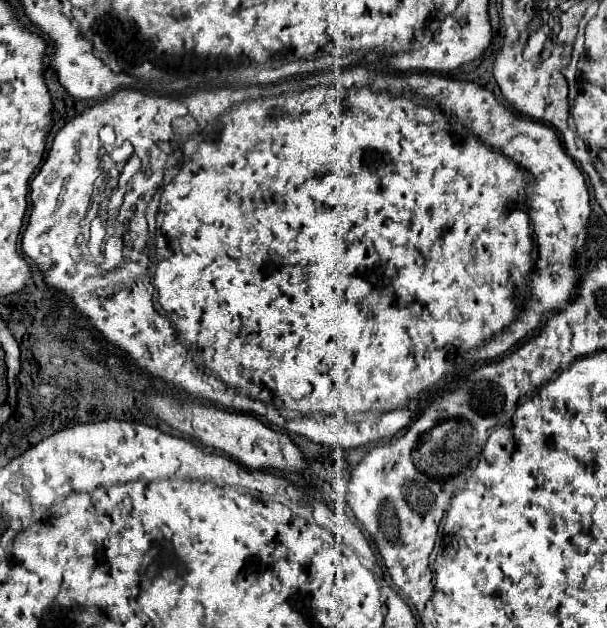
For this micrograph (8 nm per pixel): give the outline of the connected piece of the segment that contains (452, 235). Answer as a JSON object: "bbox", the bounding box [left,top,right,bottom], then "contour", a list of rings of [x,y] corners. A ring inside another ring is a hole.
{"bbox":[21,72,591,448],"contour":[[[369,72],[369,78],[371,78],[371,80],[387,80],[387,92],[393,92],[393,94],[395,94],[395,92],[409,92],[409,94],[413,94],[413,96],[419,96],[419,98],[425,98],[425,100],[435,100],[435,102],[437,102],[437,104],[439,104],[439,106],[441,106],[441,108],[439,108],[439,106],[435,106],[435,104],[427,104],[427,102],[425,102],[425,100],[417,100],[417,98],[413,98],[413,96],[391,96],[391,94],[387,94],[387,92],[381,92],[381,90],[375,90],[375,88],[351,88],[351,90],[343,90],[343,88],[341,88],[341,90],[339,90],[339,88],[335,88],[335,86],[315,86],[315,88],[309,88],[309,90],[303,90],[303,92],[287,92],[287,94],[281,94],[281,96],[271,96],[271,98],[259,98],[259,100],[247,100],[247,102],[241,102],[241,104],[237,104],[237,106],[233,106],[233,110],[231,110],[231,112],[229,112],[229,114],[225,114],[225,116],[223,116],[223,118],[221,118],[221,120],[219,120],[219,122],[217,122],[217,124],[213,124],[213,126],[209,126],[209,128],[207,128],[207,130],[205,130],[205,132],[203,132],[203,134],[201,134],[201,138],[203,138],[203,140],[201,140],[201,142],[199,142],[199,148],[197,148],[197,150],[195,150],[195,152],[193,152],[193,154],[191,154],[191,153],[188,153],[188,143],[187,143],[187,144],[185,144],[185,140],[189,140],[189,138],[193,138],[193,136],[195,136],[195,134],[197,134],[197,132],[201,132],[201,130],[203,130],[203,128],[205,128],[205,126],[207,126],[207,124],[209,124],[209,122],[213,122],[213,120],[215,120],[215,118],[219,118],[219,116],[221,116],[221,114],[219,114],[219,112],[223,112],[223,110],[225,110],[225,108],[223,108],[223,106],[219,106],[219,104],[221,104],[221,96],[225,96],[225,94],[229,94],[229,100],[231,100],[231,104],[233,104],[233,102],[237,102],[237,98],[235,98],[235,92],[233,92],[233,90],[217,90],[217,88],[215,88],[215,90],[197,90],[197,92],[195,92],[195,94],[191,94],[191,96],[183,96],[183,100],[175,100],[175,98],[167,98],[167,96],[151,96],[151,94],[141,94],[141,90],[131,90],[131,88],[125,88],[125,90],[119,90],[119,92],[117,92],[117,94],[113,94],[113,96],[111,96],[111,98],[109,98],[109,100],[105,100],[105,102],[103,102],[103,104],[97,104],[97,106],[93,106],[93,108],[89,108],[89,110],[85,110],[85,112],[83,112],[83,114],[79,114],[79,116],[75,116],[75,118],[73,118],[73,120],[69,120],[69,122],[67,122],[67,124],[65,124],[65,126],[63,126],[63,128],[61,128],[61,130],[59,130],[59,132],[57,132],[57,136],[55,136],[55,140],[53,140],[53,146],[51,146],[51,152],[49,152],[49,158],[47,158],[47,160],[45,160],[45,164],[43,164],[43,166],[41,166],[41,170],[39,170],[39,174],[37,174],[37,176],[35,176],[35,178],[33,178],[33,182],[31,182],[31,188],[33,188],[33,194],[31,194],[31,200],[33,200],[33,212],[31,212],[31,218],[29,218],[29,226],[27,226],[27,230],[25,230],[25,234],[23,234],[23,244],[21,244],[21,248],[23,248],[23,252],[25,252],[25,254],[27,254],[27,256],[29,256],[29,258],[31,258],[31,260],[33,260],[33,262],[35,262],[35,264],[37,264],[37,268],[39,268],[39,270],[41,270],[41,272],[43,272],[43,274],[45,274],[45,282],[47,282],[47,284],[49,284],[49,286],[51,286],[51,288],[55,288],[55,290],[59,290],[59,292],[63,292],[63,294],[65,294],[65,296],[69,296],[69,298],[71,298],[71,302],[73,302],[73,306],[75,306],[75,310],[77,310],[77,312],[81,312],[81,314],[83,314],[83,316],[85,316],[85,318],[89,318],[89,326],[91,326],[91,328],[95,328],[95,330],[97,330],[97,332],[99,332],[99,336],[101,336],[101,338],[103,338],[103,340],[107,340],[107,342],[109,342],[109,344],[113,344],[113,346],[117,346],[117,348],[119,348],[119,350],[123,350],[123,354],[127,354],[127,356],[129,356],[129,362],[131,362],[131,364],[137,364],[137,366],[139,366],[139,368],[141,368],[141,370],[143,370],[143,372],[145,372],[145,374],[149,374],[149,376],[153,376],[153,378],[159,378],[159,380],[163,380],[163,382],[169,382],[169,384],[171,384],[171,386],[173,386],[173,388],[175,388],[175,390],[179,390],[179,392],[187,392],[187,396],[189,396],[189,394],[191,394],[191,396],[193,396],[193,398],[205,398],[205,400],[211,400],[211,402],[215,402],[215,404],[219,404],[219,406],[223,406],[223,408],[233,408],[233,410],[241,410],[241,412],[247,412],[247,414],[255,414],[255,416],[261,416],[261,418],[265,418],[265,420],[267,420],[267,422],[269,422],[269,424],[275,424],[275,426],[281,426],[281,428],[285,428],[285,430],[289,430],[289,432],[295,432],[295,434],[301,434],[301,436],[307,436],[307,438],[309,438],[309,440],[313,440],[313,442],[319,442],[319,444],[329,444],[329,446],[335,446],[335,444],[339,444],[339,446],[343,446],[343,448],[355,448],[355,446],[361,446],[361,444],[369,444],[369,442],[379,442],[379,440],[389,440],[389,438],[391,438],[391,436],[395,436],[395,432],[397,432],[397,430],[399,430],[399,428],[403,428],[403,426],[407,426],[407,424],[409,424],[409,422],[411,422],[411,416],[413,416],[413,410],[409,410],[409,414],[407,414],[407,416],[405,416],[405,410],[397,410],[397,412],[389,412],[389,410],[395,410],[395,408],[403,408],[403,406],[407,406],[407,402],[409,402],[409,400],[411,400],[411,398],[417,398],[417,396],[419,396],[419,394],[421,394],[421,392],[425,392],[425,390],[435,390],[435,388],[437,388],[437,386],[443,386],[443,384],[447,384],[447,382],[451,382],[451,380],[453,380],[453,376],[455,376],[455,364],[451,364],[451,362],[449,362],[449,350],[451,350],[451,348],[455,348],[455,350],[471,350],[471,348],[475,348],[475,344],[483,344],[483,340],[489,340],[489,342],[487,342],[487,344],[483,344],[483,346],[479,346],[479,348],[475,348],[475,350],[473,350],[473,352],[471,352],[471,356],[473,356],[473,360],[479,360],[479,362],[485,362],[485,360],[493,360],[493,358],[499,358],[499,356],[503,356],[503,354],[505,354],[505,352],[509,352],[509,350],[511,350],[511,348],[513,348],[513,346],[515,346],[515,344],[517,344],[517,342],[519,342],[519,340],[523,340],[523,338],[525,338],[525,336],[529,336],[529,334],[531,334],[531,332],[533,332],[533,330],[537,330],[537,328],[539,328],[539,324],[541,324],[541,318],[543,318],[543,314],[545,314],[545,312],[549,312],[549,310],[559,310],[559,308],[563,308],[563,306],[565,306],[565,304],[567,304],[567,302],[569,302],[569,300],[571,300],[571,296],[573,296],[573,290],[575,290],[575,284],[577,284],[577,280],[579,280],[579,276],[577,276],[577,266],[575,266],[575,258],[577,258],[577,254],[579,254],[579,250],[581,250],[581,248],[583,248],[583,244],[585,244],[585,238],[587,238],[587,220],[589,220],[589,214],[591,214],[591,206],[589,206],[589,192],[587,192],[587,186],[585,186],[585,178],[583,178],[583,174],[581,174],[581,170],[579,170],[579,168],[577,168],[577,166],[575,166],[575,160],[571,160],[571,158],[569,158],[569,156],[567,156],[567,154],[565,154],[565,150],[563,150],[563,146],[561,146],[561,140],[559,140],[559,136],[557,136],[557,132],[555,132],[555,130],[553,130],[553,128],[549,128],[549,126],[547,126],[547,124],[541,124],[541,122],[535,122],[535,120],[529,120],[529,118],[523,118],[523,116],[515,116],[515,114],[513,114],[513,112],[509,112],[509,110],[507,110],[507,108],[505,108],[505,106],[503,106],[503,104],[499,104],[499,102],[497,102],[497,100],[495,100],[495,96],[493,96],[493,94],[491,94],[491,92],[489,92],[489,90],[485,90],[485,88],[481,88],[481,86],[477,86],[477,84],[473,84],[473,82],[459,82],[459,80],[451,80],[451,78],[445,78],[445,76],[439,76],[439,74],[427,74],[427,72],[417,72],[417,74],[375,74],[375,72]],[[449,116],[457,116],[457,118],[459,118],[459,120],[461,120],[461,122],[463,122],[463,124],[465,124],[465,126],[467,126],[467,128],[469,128],[469,130],[467,130],[467,128],[465,128],[465,126],[463,126],[463,124],[459,124],[459,122],[455,122],[455,120],[451,120],[451,118],[449,118]],[[159,142],[177,142],[177,144],[182,144],[182,145],[176,145],[176,144],[173,144],[173,145],[171,145],[171,152],[172,152],[172,154],[173,154],[173,157],[174,157],[174,159],[173,159],[173,160],[171,160],[171,156],[165,156],[165,152],[163,152],[163,150],[159,150],[159,146],[157,146],[157,144],[159,144]],[[131,156],[139,156],[139,158],[141,158],[141,160],[143,160],[143,172],[141,172],[141,174],[139,174],[139,176],[137,176],[137,178],[133,178],[133,180],[131,180],[131,188],[133,188],[133,190],[129,190],[129,192],[127,192],[127,196],[125,196],[125,202],[121,202],[121,204],[117,204],[117,202],[113,202],[113,200],[111,200],[111,198],[113,198],[113,196],[115,196],[115,192],[119,192],[119,176],[121,176],[121,174],[123,174],[123,168],[125,168],[125,162],[127,162],[127,160],[129,160],[129,158],[131,158]],[[169,160],[171,160],[171,161],[176,161],[176,163],[177,163],[177,164],[176,164],[176,165],[175,165],[175,164],[174,164],[174,165],[173,165],[173,166],[172,166],[172,167],[169,167],[169,168],[167,168],[167,164],[169,164]],[[97,164],[99,164],[99,173],[98,173],[98,177],[97,177],[97,178],[96,178],[96,180],[95,180],[95,183],[94,183],[94,191],[93,191],[93,193],[92,193],[92,196],[91,196],[91,186],[93,186],[93,184],[91,184],[91,182],[93,182],[93,172],[97,172]],[[83,178],[87,178],[87,186],[85,186],[85,190],[87,190],[87,196],[91,196],[91,198],[90,198],[90,199],[91,199],[91,202],[90,202],[90,206],[89,206],[89,209],[88,209],[88,212],[87,212],[87,214],[86,214],[86,216],[85,216],[85,218],[84,218],[84,219],[82,219],[82,221],[81,221],[81,228],[82,228],[82,229],[81,229],[81,233],[80,233],[80,234],[79,234],[79,218],[81,218],[81,216],[79,216],[79,214],[81,214],[81,212],[83,212],[83,210],[81,210],[81,208],[83,208]],[[525,186],[527,186],[527,200],[525,200],[525,204],[527,204],[527,212],[525,212],[525,210],[523,210],[523,208],[521,208],[521,206],[523,206],[523,202],[521,202],[521,200],[523,200],[523,188],[525,188]],[[157,190],[158,190],[158,191],[160,191],[160,197],[161,197],[161,206],[159,206],[159,214],[157,214],[157,226],[159,226],[159,232],[157,232],[157,246],[155,246],[155,258],[157,258],[157,268],[155,268],[155,291],[154,291],[154,294],[153,294],[153,284],[151,284],[151,282],[149,282],[149,278],[139,278],[139,276],[147,276],[147,272],[149,272],[149,270],[147,270],[147,268],[149,268],[149,252],[147,252],[147,248],[135,248],[135,252],[131,252],[131,260],[123,260],[123,262],[119,262],[119,268],[117,268],[117,270],[103,270],[103,262],[105,262],[105,240],[107,240],[107,238],[109,238],[109,236],[111,236],[111,234],[119,234],[119,235],[122,235],[122,234],[120,234],[120,232],[119,232],[119,231],[118,231],[118,227],[119,227],[119,225],[120,225],[120,224],[121,224],[121,223],[120,223],[120,222],[119,222],[119,221],[118,221],[118,220],[117,220],[117,218],[118,218],[118,215],[119,215],[119,211],[120,211],[120,208],[121,208],[121,206],[122,206],[122,204],[123,204],[123,234],[125,234],[125,228],[127,228],[127,224],[129,224],[129,220],[131,220],[131,218],[133,218],[133,216],[131,216],[131,214],[145,214],[145,208],[147,208],[147,204],[149,204],[149,202],[151,202],[151,198],[153,198],[153,194],[155,194],[155,192],[157,192],[157,193],[158,193],[158,191],[157,191]],[[527,214],[529,214],[529,216],[531,216],[531,226],[533,226],[533,234],[535,234],[535,242],[537,242],[537,248],[539,248],[539,260],[535,260],[535,268],[533,268],[533,258],[531,258],[531,256],[533,256],[533,248],[535,248],[535,244],[533,244],[533,236],[531,236],[531,226],[529,226],[529,216],[527,216]],[[527,280],[529,280],[529,296],[527,296],[527,300],[525,300],[525,306],[523,306],[523,310],[521,310],[521,312],[519,312],[519,316],[517,316],[517,320],[515,320],[515,314],[517,314],[517,298],[515,298],[515,292],[517,292],[517,290],[521,290],[521,292],[523,292],[523,288],[525,288],[525,284],[527,284]],[[278,406],[285,406],[285,408],[291,408],[291,410],[297,410],[297,412],[323,412],[323,414],[325,414],[325,415],[332,415],[332,416],[323,416],[323,414],[319,414],[319,416],[315,416],[315,420],[287,420],[287,418],[285,418],[285,416],[283,416],[283,414],[281,414],[281,412],[279,412],[279,411],[281,411],[281,410],[280,410],[280,409],[281,409],[281,408],[278,408]]]}

